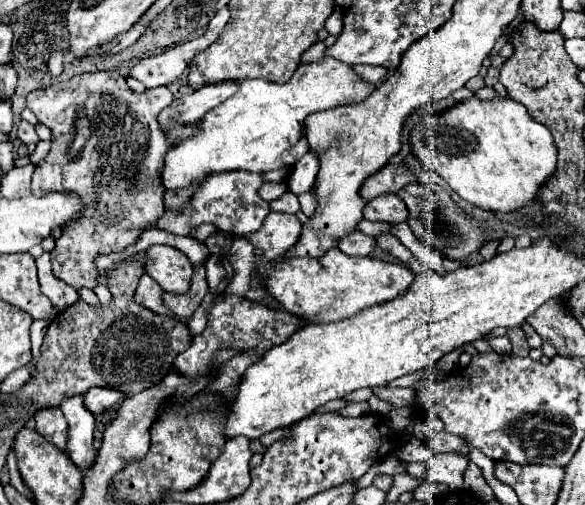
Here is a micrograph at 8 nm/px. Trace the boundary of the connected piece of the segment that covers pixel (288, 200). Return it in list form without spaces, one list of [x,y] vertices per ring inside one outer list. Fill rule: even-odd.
[[[285,192],[281,198],[277,198],[277,200],[271,202],[271,210],[297,214],[301,210],[301,206],[299,206],[299,200],[297,200],[297,196],[293,192]]]

